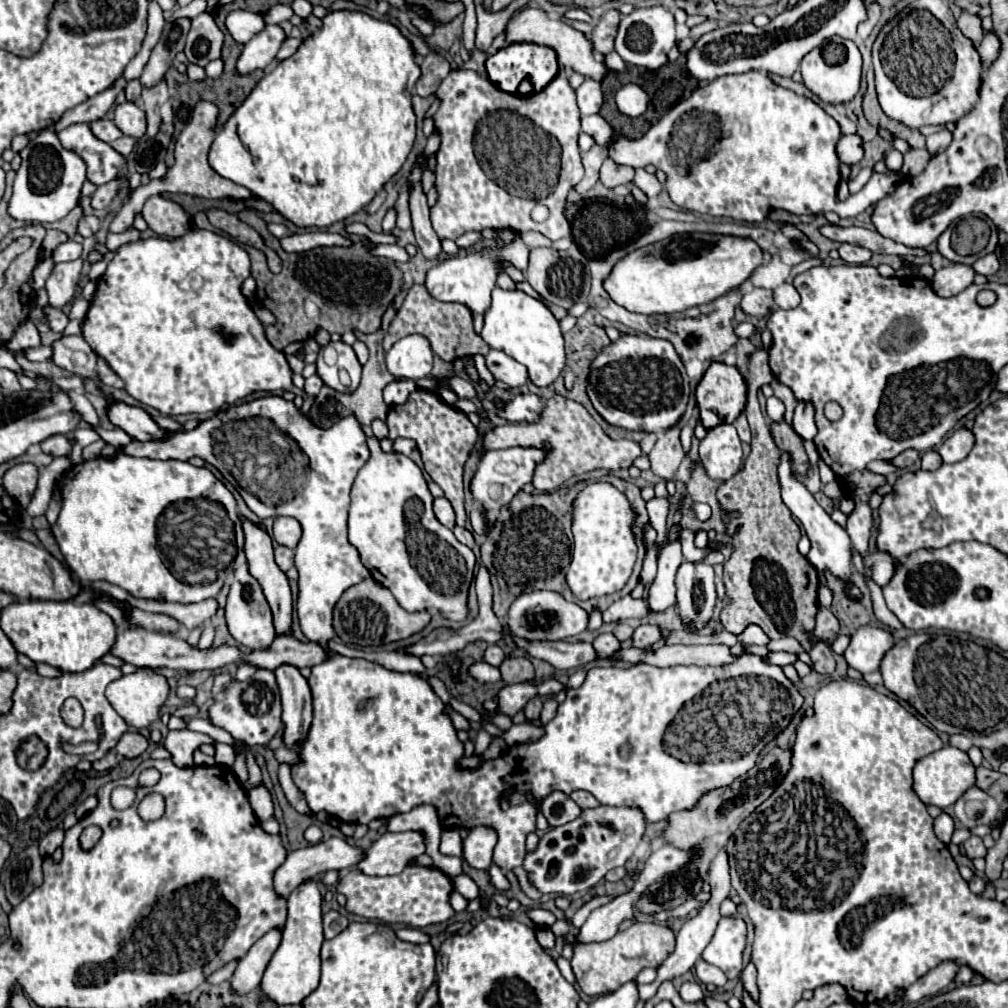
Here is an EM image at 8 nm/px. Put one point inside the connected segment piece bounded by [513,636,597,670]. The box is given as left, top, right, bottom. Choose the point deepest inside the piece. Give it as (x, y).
(566, 655)

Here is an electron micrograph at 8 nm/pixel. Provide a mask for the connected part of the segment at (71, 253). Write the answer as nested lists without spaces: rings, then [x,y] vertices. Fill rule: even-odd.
[[[67,240],[53,250],[53,260],[55,262],[69,262],[69,260],[75,260],[79,256],[81,256],[81,244],[73,242],[73,240]]]

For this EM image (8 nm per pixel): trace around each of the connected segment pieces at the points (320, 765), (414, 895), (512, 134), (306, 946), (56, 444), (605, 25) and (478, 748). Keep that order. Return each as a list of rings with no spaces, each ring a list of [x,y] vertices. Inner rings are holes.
[[[331,654],[327,662],[311,668],[309,686],[313,692],[313,722],[307,740],[297,746],[301,762],[291,766],[291,776],[295,786],[305,794],[311,814],[325,810],[341,822],[369,824],[373,818],[391,818],[393,814],[409,812],[419,804],[433,804],[441,824],[447,828],[471,828],[479,824],[495,826],[499,842],[495,846],[493,860],[503,870],[523,864],[525,836],[535,832],[535,806],[527,802],[527,790],[533,790],[533,796],[539,800],[553,790],[563,790],[565,794],[571,794],[573,790],[587,790],[599,800],[599,804],[639,808],[647,822],[659,822],[671,812],[691,810],[703,794],[731,786],[735,778],[749,772],[763,750],[755,746],[767,736],[767,726],[775,722],[775,714],[783,712],[783,708],[787,708],[787,712],[797,712],[803,706],[803,696],[783,674],[781,666],[767,664],[761,656],[751,654],[741,654],[727,666],[595,666],[587,670],[587,678],[581,688],[567,690],[565,702],[559,704],[557,716],[545,726],[545,736],[541,740],[511,746],[509,752],[497,760],[485,762],[479,770],[461,770],[457,768],[457,760],[463,756],[463,744],[459,742],[451,720],[443,714],[443,702],[419,674],[401,674],[363,658]],[[709,684],[717,684],[715,692],[727,692],[727,718],[723,722],[723,716],[719,716],[715,722],[721,730],[727,730],[729,754],[739,758],[735,762],[721,762],[727,760],[723,758],[723,742],[715,742],[715,738],[707,742],[707,734],[695,734],[695,730],[687,734],[687,730],[675,730],[675,726],[665,730],[667,722],[671,722],[671,718],[679,712],[679,706],[695,694],[701,694]],[[509,786],[515,788],[511,794],[511,808],[501,810],[499,796]]]
[[[409,864],[401,874],[395,876],[367,876],[359,868],[353,868],[347,876],[339,880],[337,892],[347,896],[345,908],[357,916],[381,922],[401,922],[411,928],[441,924],[453,918],[455,914],[455,910],[449,904],[453,882],[435,866]]]
[[[455,70],[451,72],[439,86],[437,90],[437,96],[441,98],[441,106],[439,110],[435,112],[435,128],[441,132],[441,146],[437,150],[437,166],[435,166],[435,172],[437,172],[437,180],[435,180],[435,188],[437,188],[437,202],[435,206],[431,208],[431,222],[433,222],[433,230],[437,232],[437,236],[441,240],[445,238],[451,238],[451,240],[457,240],[461,234],[469,232],[469,230],[485,230],[485,228],[493,228],[493,230],[515,230],[515,232],[527,232],[527,230],[539,230],[543,232],[549,240],[559,240],[563,236],[571,236],[571,226],[565,218],[565,198],[567,198],[567,192],[581,180],[581,174],[583,174],[583,168],[581,168],[581,156],[579,156],[579,146],[577,146],[577,138],[579,138],[579,108],[577,108],[577,102],[575,102],[575,90],[569,86],[569,82],[561,76],[557,76],[553,82],[549,82],[547,88],[543,88],[541,92],[537,94],[531,94],[531,96],[513,96],[513,94],[507,94],[499,88],[495,88],[495,84],[483,76],[479,76],[477,72],[473,70]],[[539,190],[539,202],[541,204],[547,204],[549,208],[549,218],[541,224],[533,222],[531,220],[531,208],[535,206],[533,200],[529,200],[529,196],[535,196],[535,192]]]
[[[303,882],[297,890],[293,890],[287,898],[289,916],[283,928],[281,944],[275,950],[265,974],[261,988],[263,992],[277,1004],[301,1004],[301,1000],[315,990],[319,984],[319,950],[323,944],[323,928],[321,928],[321,892],[315,882]]]
[[[55,434],[47,440],[43,440],[41,444],[41,450],[45,454],[51,454],[51,456],[65,456],[65,454],[71,454],[71,444],[69,444],[69,438],[65,434]]]
[[[609,10],[597,20],[597,26],[595,26],[593,34],[591,34],[591,40],[593,40],[593,46],[595,46],[597,54],[605,56],[605,54],[609,54],[613,50],[613,40],[617,36],[619,20],[621,20],[619,10]]]
[[[480,730],[475,738],[475,750],[474,753],[481,755],[490,745],[492,736],[485,730]]]

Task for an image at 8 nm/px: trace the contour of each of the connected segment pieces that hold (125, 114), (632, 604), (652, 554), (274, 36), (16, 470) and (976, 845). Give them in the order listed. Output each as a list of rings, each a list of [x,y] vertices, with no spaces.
[[[123,102],[123,104],[117,104],[115,106],[115,120],[117,128],[127,134],[127,136],[133,136],[133,138],[141,138],[145,134],[145,112],[133,104],[133,102]]]
[[[631,594],[619,598],[603,612],[603,622],[619,622],[627,618],[645,618],[651,610],[647,606],[647,598],[633,598]]]
[[[653,546],[651,550],[647,550],[647,556],[645,556],[645,562],[643,562],[643,572],[641,572],[643,586],[647,586],[649,582],[653,582],[655,574],[657,574],[657,550]]]
[[[265,26],[263,32],[255,34],[255,38],[245,44],[245,50],[237,62],[237,72],[249,74],[253,70],[263,70],[277,56],[285,40],[287,34],[281,26]]]
[[[17,464],[3,474],[3,486],[17,502],[19,508],[25,508],[31,502],[31,496],[37,488],[37,466]]]
[[[971,836],[969,840],[965,840],[963,848],[969,858],[985,858],[985,854],[987,854],[987,848],[983,846],[983,840],[979,836]]]

